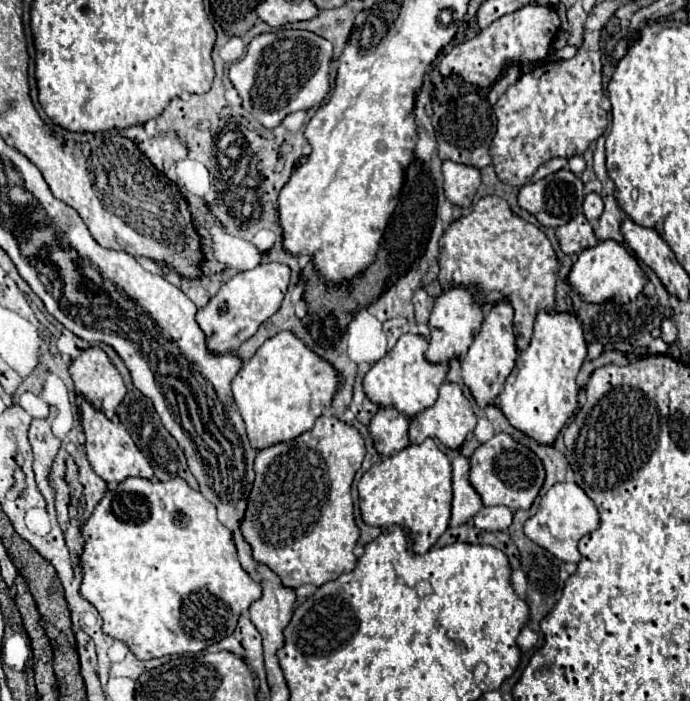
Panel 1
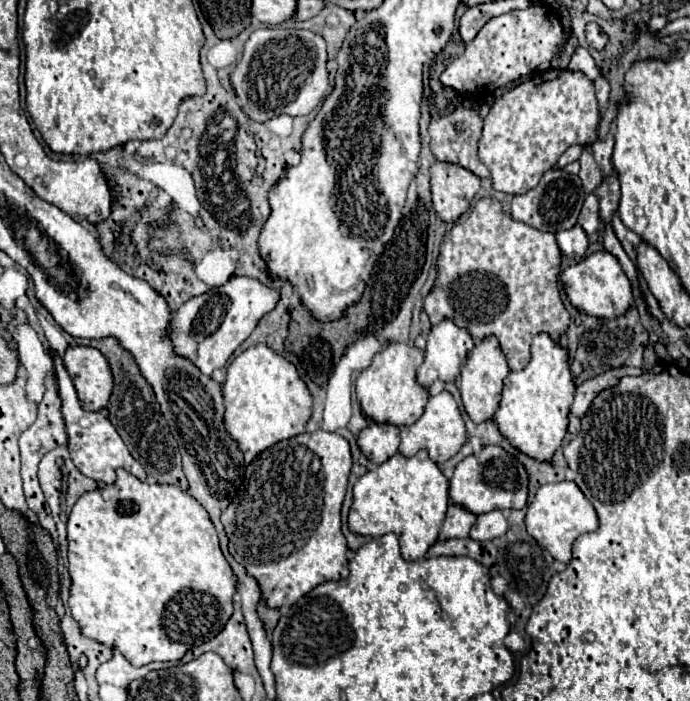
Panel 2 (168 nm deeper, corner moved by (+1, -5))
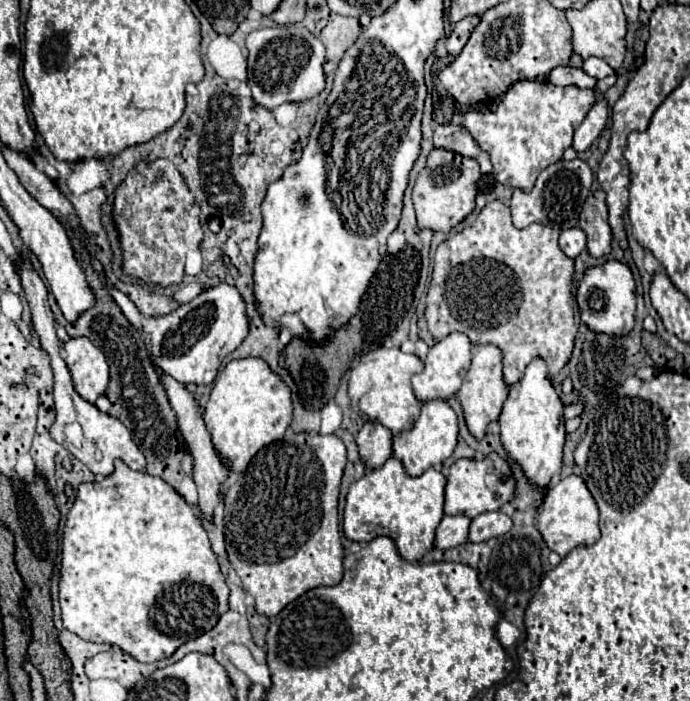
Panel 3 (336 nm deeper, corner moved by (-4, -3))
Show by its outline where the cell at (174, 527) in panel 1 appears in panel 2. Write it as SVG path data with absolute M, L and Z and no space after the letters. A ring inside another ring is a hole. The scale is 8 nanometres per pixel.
M118 470L118 480L114 484L88 492L74 504L68 518L68 570L72 578L68 604L72 608L74 620L78 620L80 624L82 634L86 638L98 640L102 644L108 644L120 650L132 662L132 666L146 666L150 662L178 662L190 648L218 636L218 632L222 632L222 628L226 626L226 620L230 620L234 612L234 594L236 594L238 580L220 550L218 534L208 512L188 492L182 492L178 486L140 482L138 478L130 476L124 470Z

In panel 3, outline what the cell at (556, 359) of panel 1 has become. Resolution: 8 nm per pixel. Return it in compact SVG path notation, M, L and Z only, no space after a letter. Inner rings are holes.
M535 358L527 366L521 382L509 386L509 396L503 404L499 426L505 452L521 466L529 484L547 490L553 476L561 472L565 426L563 426L563 402L555 392L551 380L547 378L547 364L541 358Z

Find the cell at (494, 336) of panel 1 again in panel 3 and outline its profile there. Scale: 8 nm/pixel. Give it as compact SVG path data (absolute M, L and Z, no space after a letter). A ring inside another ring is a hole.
M487 344L487 346L477 346L473 352L473 360L471 366L463 378L463 386L457 394L461 408L463 408L463 416L467 422L469 432L475 436L475 440L481 440L485 436L485 428L489 422L497 420L503 408L503 402L507 398L507 386L503 382L503 370L501 370L501 350Z

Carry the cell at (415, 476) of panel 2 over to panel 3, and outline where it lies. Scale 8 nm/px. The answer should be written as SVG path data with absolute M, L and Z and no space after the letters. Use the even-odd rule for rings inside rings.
M391 456L383 466L351 484L343 512L343 534L353 542L371 542L377 536L389 536L405 560L417 562L433 548L435 528L443 518L443 494L445 476L441 472L429 468L419 478L413 478Z

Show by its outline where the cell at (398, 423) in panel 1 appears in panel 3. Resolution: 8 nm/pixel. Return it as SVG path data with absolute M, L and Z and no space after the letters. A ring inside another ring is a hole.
M377 422L363 424L363 428L357 434L357 446L359 446L359 456L365 470L375 470L381 464L385 464L385 460L393 454L391 440L393 436L385 426Z

